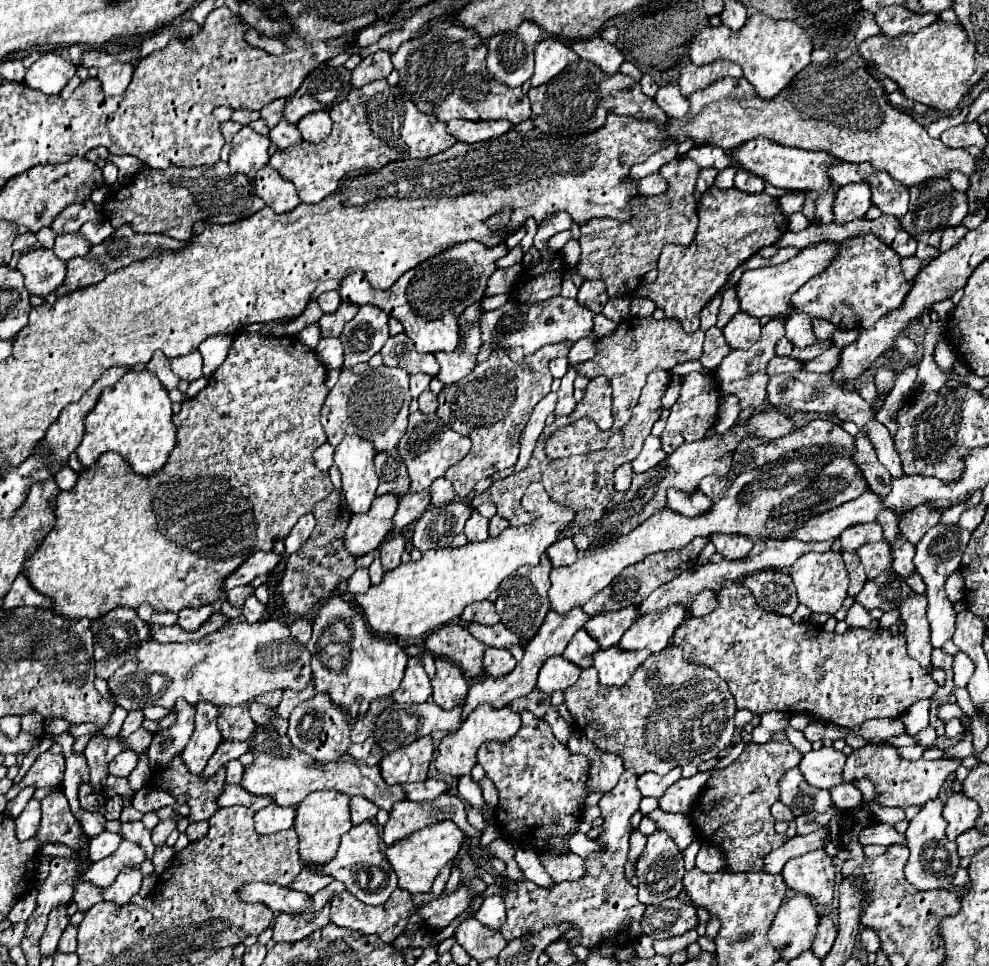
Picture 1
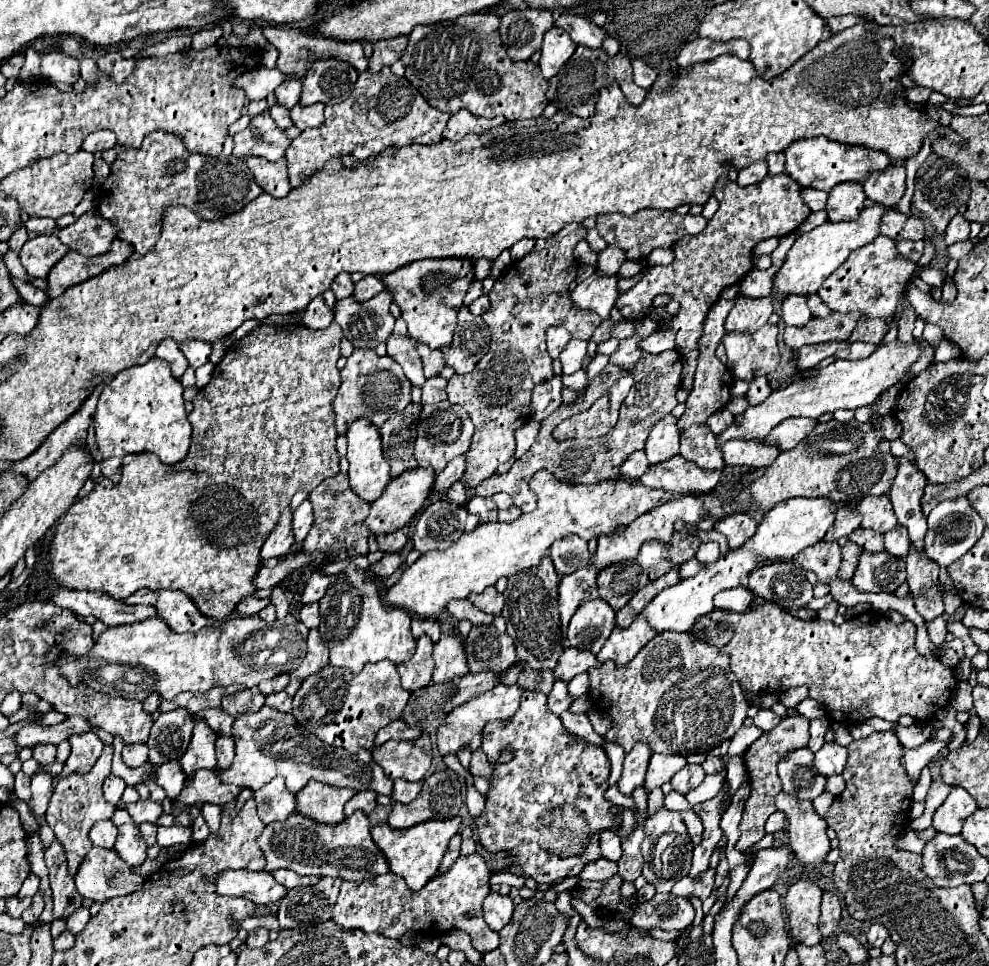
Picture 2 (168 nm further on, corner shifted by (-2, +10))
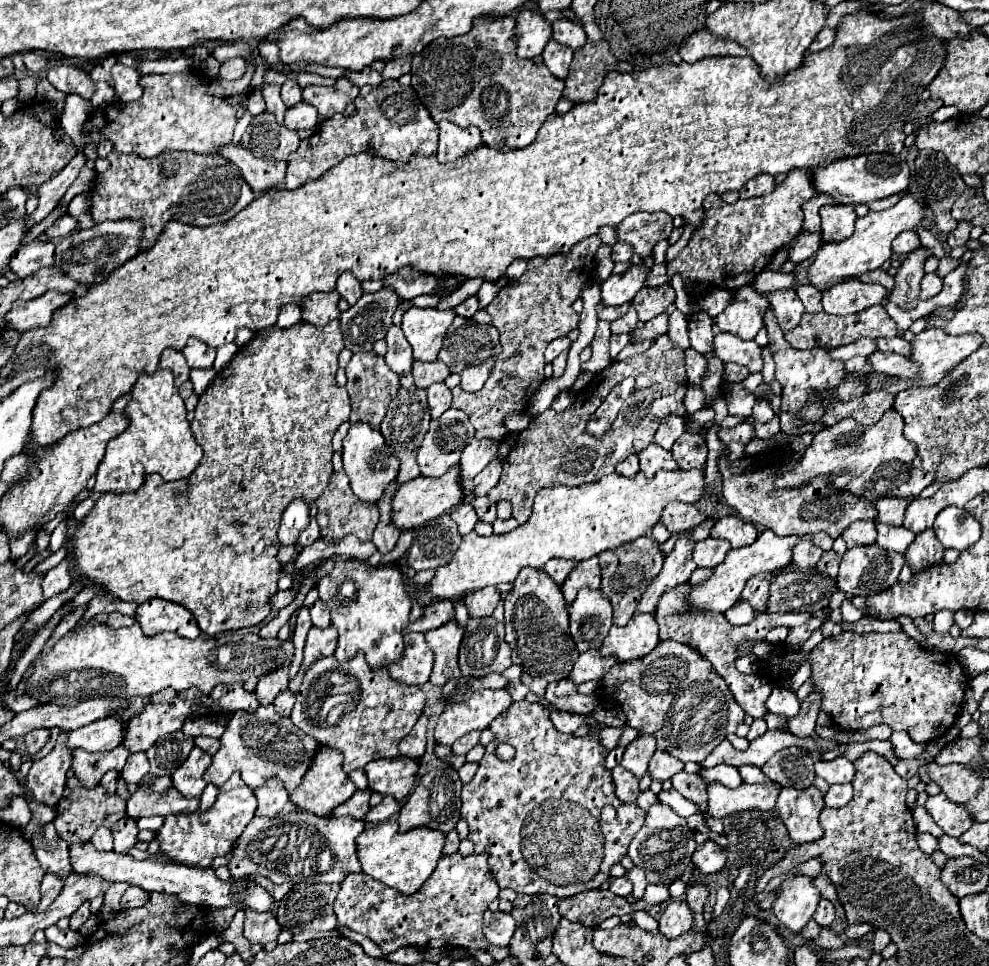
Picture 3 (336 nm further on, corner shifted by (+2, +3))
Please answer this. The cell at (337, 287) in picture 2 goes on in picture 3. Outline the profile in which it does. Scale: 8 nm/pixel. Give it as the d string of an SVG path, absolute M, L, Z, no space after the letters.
M344 272L344 276L340 276L336 290L340 292L342 298L348 300L350 306L354 306L358 302L358 298L364 294L362 292L362 282L352 274L352 272Z

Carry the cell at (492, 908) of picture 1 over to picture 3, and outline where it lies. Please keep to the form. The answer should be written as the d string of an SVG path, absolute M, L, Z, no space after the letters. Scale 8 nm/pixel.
M486 912L484 914L484 934L490 944L508 946L516 930L516 922L510 914L504 912Z

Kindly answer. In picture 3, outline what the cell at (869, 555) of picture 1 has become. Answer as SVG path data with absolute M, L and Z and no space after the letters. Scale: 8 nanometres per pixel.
M858 520L852 522L844 532L842 532L844 542L848 548L858 546L858 544L874 544L876 542L876 528L872 520Z

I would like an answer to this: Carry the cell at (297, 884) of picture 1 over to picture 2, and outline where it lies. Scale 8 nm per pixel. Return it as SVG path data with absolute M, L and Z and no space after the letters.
M278 869L272 873L276 877L276 881L280 885L284 885L286 889L292 889L292 887L298 887L298 885L316 885L320 881L318 875L310 875L310 877L302 877L290 869Z

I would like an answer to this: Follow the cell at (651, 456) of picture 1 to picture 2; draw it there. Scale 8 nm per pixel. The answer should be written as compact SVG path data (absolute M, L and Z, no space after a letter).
M666 415L652 427L644 453L650 465L664 463L668 457L674 457L678 453L678 429L674 415Z

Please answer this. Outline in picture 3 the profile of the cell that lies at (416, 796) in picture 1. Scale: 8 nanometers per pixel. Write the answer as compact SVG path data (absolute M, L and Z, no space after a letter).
M384 796L378 806L374 806L374 808L368 810L368 814L364 816L364 820L370 822L370 824L378 824L378 822L388 820L398 810L400 810L400 804L396 800L392 800L392 796Z

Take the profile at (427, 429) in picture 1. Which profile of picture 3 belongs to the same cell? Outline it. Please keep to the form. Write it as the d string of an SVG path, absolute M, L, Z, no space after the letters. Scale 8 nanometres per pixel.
M456 408L446 410L430 422L430 430L418 450L418 466L422 476L438 478L458 464L462 450L472 442L474 428L468 416Z

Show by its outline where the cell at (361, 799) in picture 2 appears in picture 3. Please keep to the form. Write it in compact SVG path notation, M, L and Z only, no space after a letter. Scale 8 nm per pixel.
M356 790L350 800L346 800L340 806L336 806L330 814L332 816L350 816L350 818L362 820L366 816L366 812L370 810L368 800L370 800L370 792L368 790Z

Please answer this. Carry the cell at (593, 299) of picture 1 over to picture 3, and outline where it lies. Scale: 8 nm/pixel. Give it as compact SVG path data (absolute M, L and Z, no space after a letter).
M618 242L614 248L612 248L612 260L614 262L628 262L634 254L634 248L626 242Z

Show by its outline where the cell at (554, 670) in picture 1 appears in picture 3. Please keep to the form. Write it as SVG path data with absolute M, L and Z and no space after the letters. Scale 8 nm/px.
M590 648L588 652L580 654L568 678L574 684L582 684L588 680L600 680L616 662L618 662L616 656L600 656L598 650Z

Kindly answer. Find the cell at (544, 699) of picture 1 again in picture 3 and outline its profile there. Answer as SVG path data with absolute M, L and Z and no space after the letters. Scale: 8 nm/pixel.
M522 674L522 684L530 688L530 692L534 692L536 696L544 696L544 690L548 686L548 682L544 678L532 678L528 674Z

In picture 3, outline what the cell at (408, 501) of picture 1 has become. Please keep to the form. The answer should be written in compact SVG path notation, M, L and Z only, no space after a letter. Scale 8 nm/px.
M482 438L482 440L472 440L460 458L460 468L462 468L462 482L472 480L478 472L482 472L494 458L498 452L500 442L492 440L492 438Z

